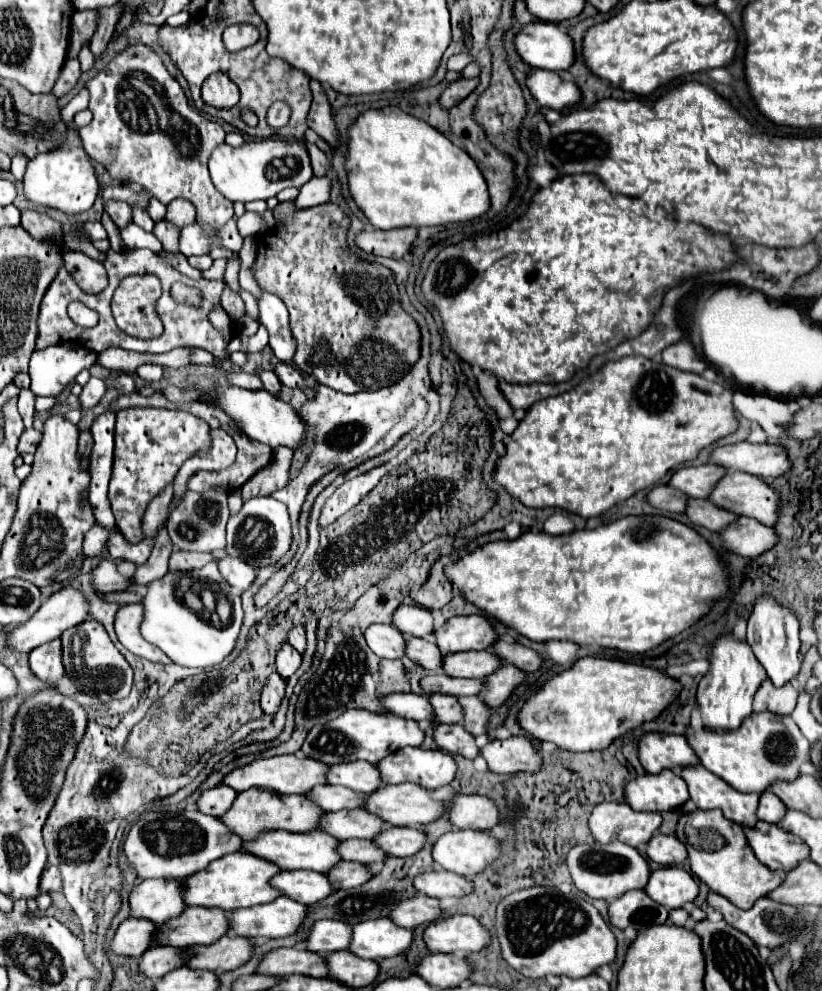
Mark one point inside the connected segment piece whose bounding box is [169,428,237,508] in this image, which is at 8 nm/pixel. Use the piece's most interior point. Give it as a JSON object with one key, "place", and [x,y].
{"place":[222,454]}

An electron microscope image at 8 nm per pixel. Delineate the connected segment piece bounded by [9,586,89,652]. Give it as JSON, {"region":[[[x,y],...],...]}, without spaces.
{"region":[[[63,586],[61,590],[53,592],[45,602],[43,606],[35,612],[35,616],[17,626],[11,634],[9,634],[9,646],[15,648],[15,650],[21,650],[21,652],[31,652],[33,648],[49,642],[49,640],[55,640],[59,638],[67,628],[73,628],[77,624],[81,624],[85,618],[89,616],[89,600],[85,598],[85,594],[77,588],[71,588],[71,586]]]}

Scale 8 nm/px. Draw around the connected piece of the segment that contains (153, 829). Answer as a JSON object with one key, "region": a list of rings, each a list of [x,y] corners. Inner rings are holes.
{"region":[[[143,812],[127,834],[125,856],[139,878],[175,878],[185,880],[207,868],[209,862],[237,852],[241,838],[233,836],[221,818],[201,812]]]}

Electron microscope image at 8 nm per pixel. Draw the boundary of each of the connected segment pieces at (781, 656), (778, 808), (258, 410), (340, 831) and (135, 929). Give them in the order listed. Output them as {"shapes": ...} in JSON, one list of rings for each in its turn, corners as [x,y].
{"shapes":[[[[761,596],[755,604],[749,616],[749,624],[747,624],[747,644],[753,648],[755,658],[761,662],[769,680],[775,686],[783,686],[799,674],[799,668],[801,668],[799,622],[787,608],[779,606],[771,596]]],[[[765,792],[761,794],[761,800],[759,800],[759,820],[763,822],[769,822],[769,824],[779,824],[781,822],[781,816],[785,816],[785,810],[787,806],[773,794],[773,792]]],[[[219,386],[211,392],[211,396],[215,398],[215,406],[219,406],[221,410],[225,410],[233,422],[253,440],[257,442],[263,442],[271,448],[279,448],[279,446],[287,446],[291,450],[297,450],[303,442],[305,442],[305,436],[307,436],[307,424],[305,420],[301,420],[299,412],[283,402],[281,398],[277,396],[271,396],[269,392],[265,390],[245,390],[245,388],[239,388],[239,386]]],[[[365,808],[327,812],[319,824],[319,830],[325,830],[327,834],[339,840],[375,838],[385,828],[389,828],[389,824],[377,820],[377,816],[373,816],[371,812],[365,812]]],[[[127,918],[115,932],[111,952],[139,958],[153,944],[153,936],[157,936],[157,926],[153,922]]]]}

